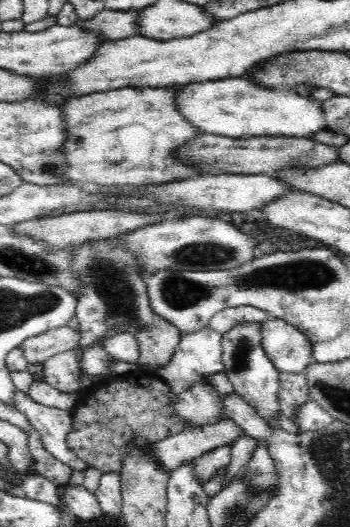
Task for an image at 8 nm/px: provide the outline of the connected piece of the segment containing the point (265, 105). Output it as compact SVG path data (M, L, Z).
M247 76L177 85L175 95L183 117L201 133L243 139L257 136L309 138L327 129L321 101L310 95L298 95L293 89L263 89Z

